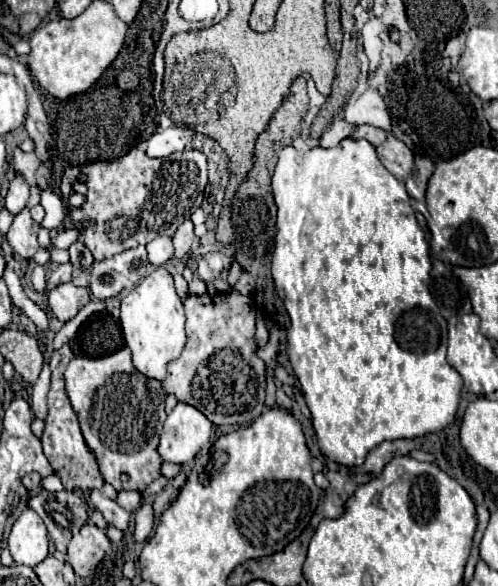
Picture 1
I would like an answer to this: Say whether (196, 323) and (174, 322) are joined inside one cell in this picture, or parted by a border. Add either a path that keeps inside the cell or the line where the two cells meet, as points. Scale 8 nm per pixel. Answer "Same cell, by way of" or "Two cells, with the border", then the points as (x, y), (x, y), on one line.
Two cells, with the border (162, 382), (165, 380), (168, 366), (181, 356), (181, 353), (183, 352), (186, 343), (186, 317), (182, 300)

